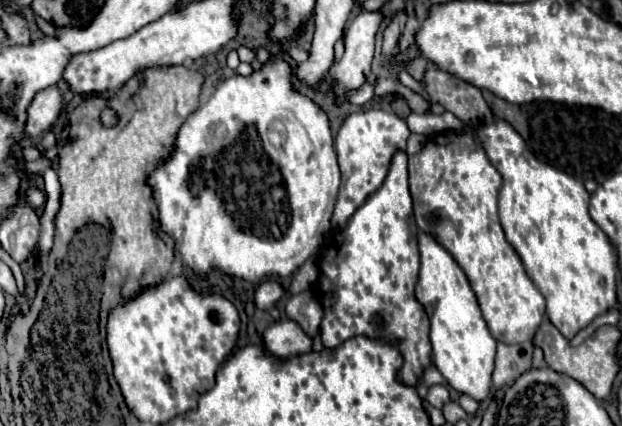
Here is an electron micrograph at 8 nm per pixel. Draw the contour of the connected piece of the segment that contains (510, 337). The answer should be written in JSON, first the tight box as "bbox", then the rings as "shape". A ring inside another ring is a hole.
{"bbox":[408,133,544,345],"shape":[[[470,133],[434,135],[424,143],[420,153],[408,157],[408,183],[414,201],[414,219],[418,231],[434,235],[458,261],[470,281],[492,337],[508,345],[530,341],[544,319],[544,297],[526,275],[520,257],[502,233],[498,221],[498,189],[502,185],[502,177],[488,161],[484,149],[476,145]]]}

